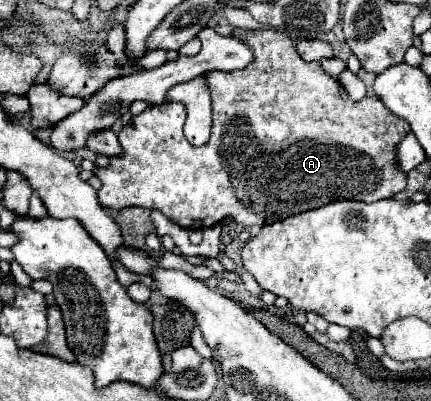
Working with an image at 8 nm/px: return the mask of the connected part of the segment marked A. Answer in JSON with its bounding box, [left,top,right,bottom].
[94,30,410,228]

